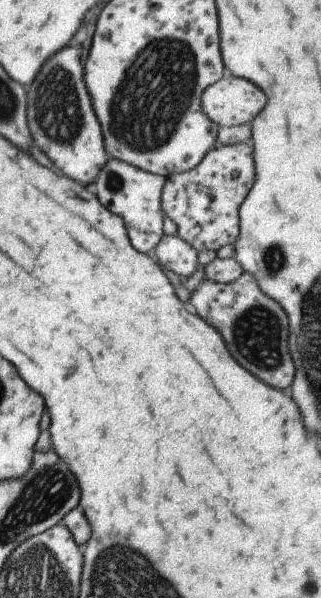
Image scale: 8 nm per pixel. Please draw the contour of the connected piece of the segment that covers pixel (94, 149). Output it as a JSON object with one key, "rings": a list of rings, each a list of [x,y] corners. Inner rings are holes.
{"rings":[[[68,47],[56,53],[52,61],[26,87],[27,121],[34,143],[44,149],[46,157],[68,177],[91,183],[108,159],[103,131],[93,110],[90,93],[82,73],[82,49]]]}

